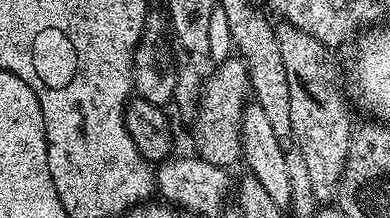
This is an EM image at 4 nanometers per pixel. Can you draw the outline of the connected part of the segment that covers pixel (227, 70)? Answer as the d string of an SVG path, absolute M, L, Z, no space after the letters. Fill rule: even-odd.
M230 56L225 61L220 63L220 66L215 70L215 72L210 73L209 76L205 79L204 86L201 88L200 97L197 99L196 107L195 107L195 117L197 119L193 122L193 142L197 145L197 150L195 150L196 157L202 158L203 160L207 160L207 164L215 164L216 166L220 166L222 168L230 168L229 166L233 166L236 162L239 162L239 159L242 157L243 151L241 149L241 117L243 116L243 112L245 111L247 105L247 99L245 99L245 92L247 96L247 89L249 86L249 68L245 65L244 61L240 57Z

